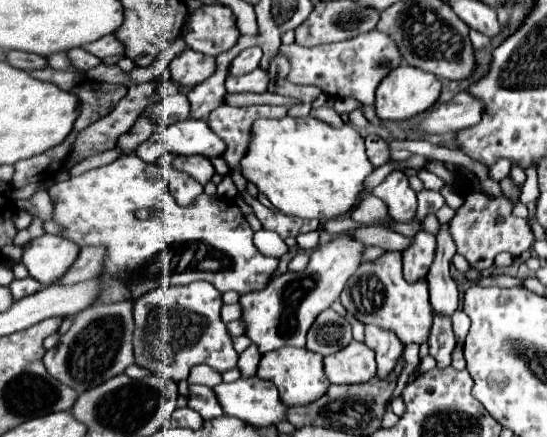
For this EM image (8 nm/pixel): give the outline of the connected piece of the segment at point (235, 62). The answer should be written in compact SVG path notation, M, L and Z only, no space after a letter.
M260 47L240 51L240 55L236 59L232 59L232 63L228 67L228 75L230 77L240 77L240 75L246 75L246 73L252 73L254 69L258 69L260 57L262 57Z

